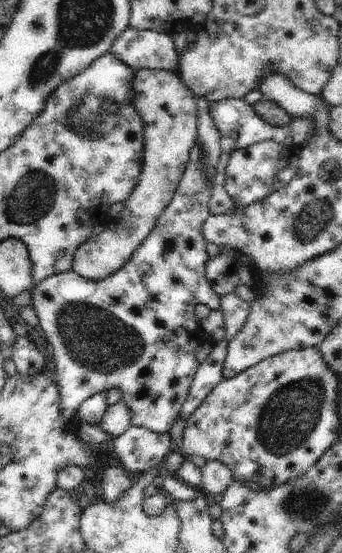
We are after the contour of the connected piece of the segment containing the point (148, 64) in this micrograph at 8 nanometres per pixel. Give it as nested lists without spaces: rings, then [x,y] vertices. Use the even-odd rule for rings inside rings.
[[[127,26],[116,37],[110,51],[135,71],[141,68],[165,69],[180,77],[177,71],[180,53],[174,48],[174,40],[171,33],[160,34]]]

